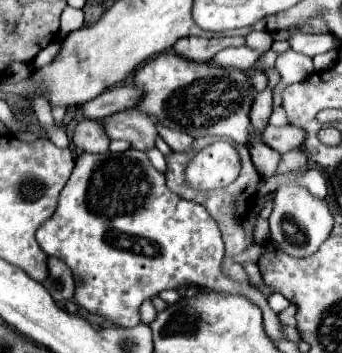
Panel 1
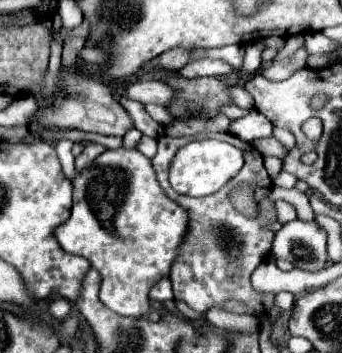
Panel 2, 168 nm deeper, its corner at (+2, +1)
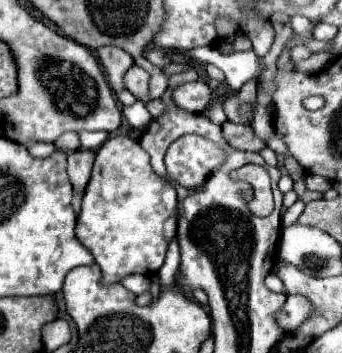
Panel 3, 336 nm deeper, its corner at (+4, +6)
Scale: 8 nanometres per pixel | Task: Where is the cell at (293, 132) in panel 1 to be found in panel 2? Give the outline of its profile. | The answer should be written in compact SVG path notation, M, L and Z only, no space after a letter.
M265 137L265 139L257 139L251 143L261 155L273 155L273 157L279 157L283 159L287 155L287 149L275 139L275 137Z

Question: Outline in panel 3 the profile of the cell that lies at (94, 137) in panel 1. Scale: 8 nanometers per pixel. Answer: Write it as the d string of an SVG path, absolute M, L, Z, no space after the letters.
M75 150L69 154L67 174L69 174L69 180L73 184L73 190L77 190L81 194L85 192L85 186L91 178L93 160L95 160L95 152L91 152L91 150Z

